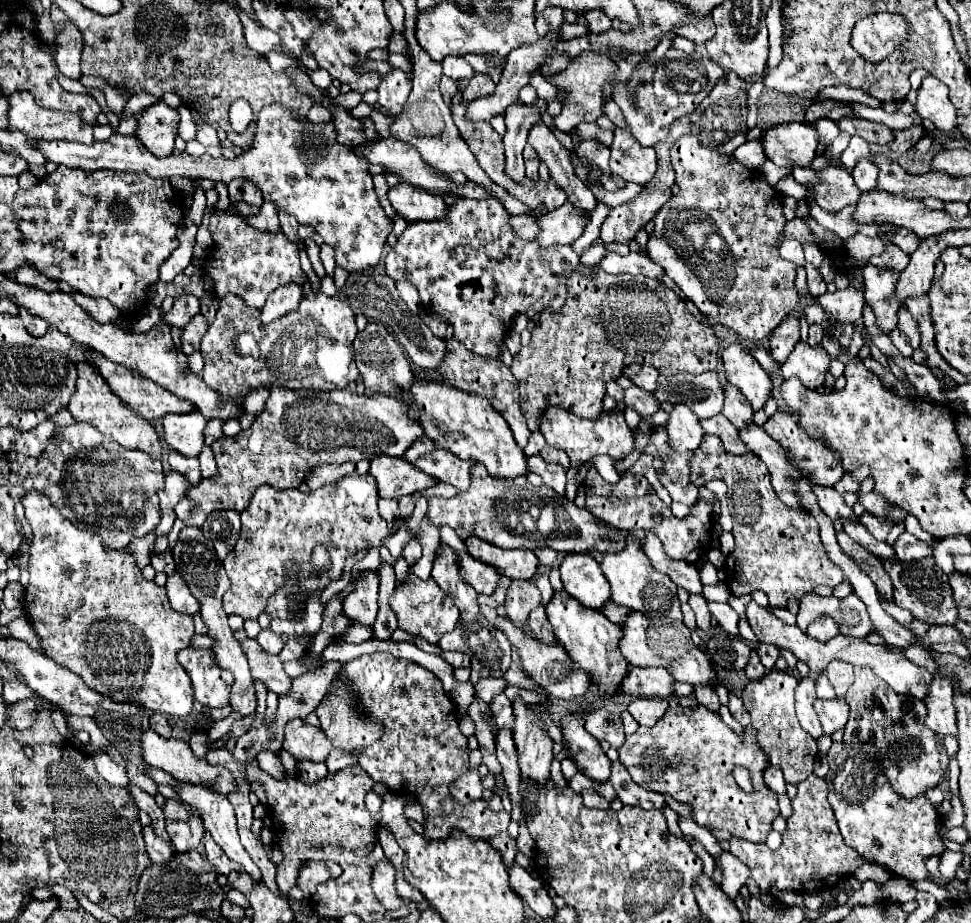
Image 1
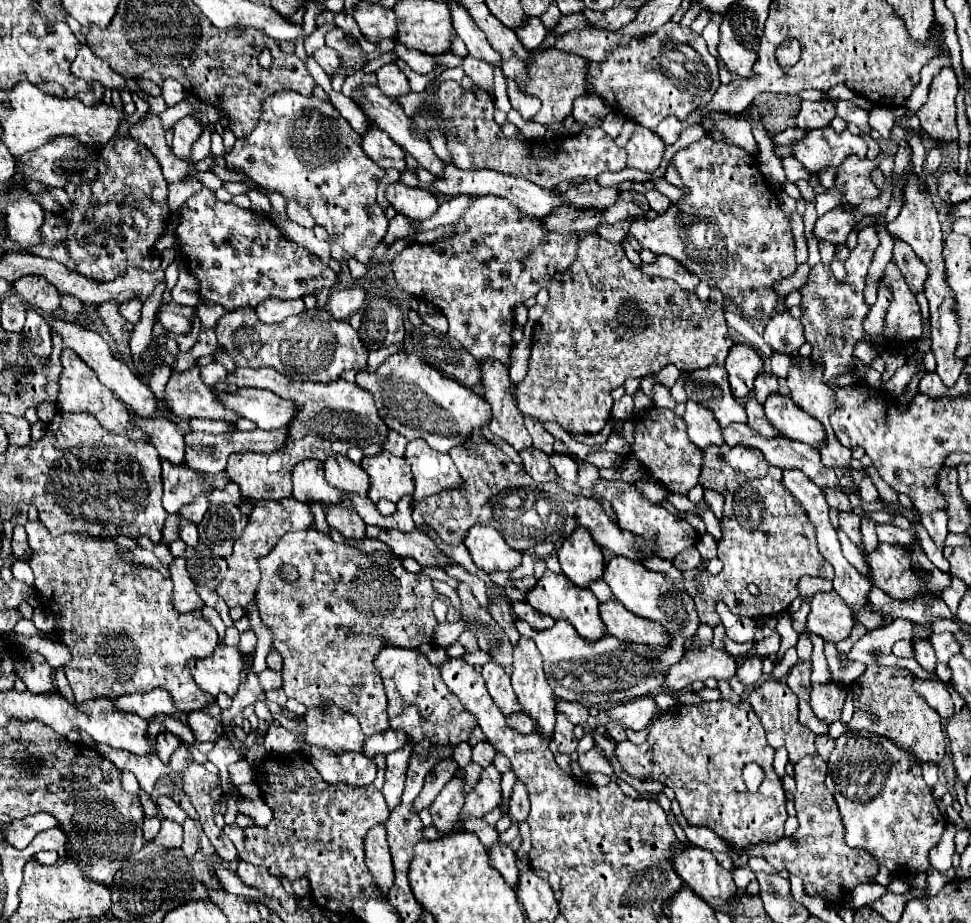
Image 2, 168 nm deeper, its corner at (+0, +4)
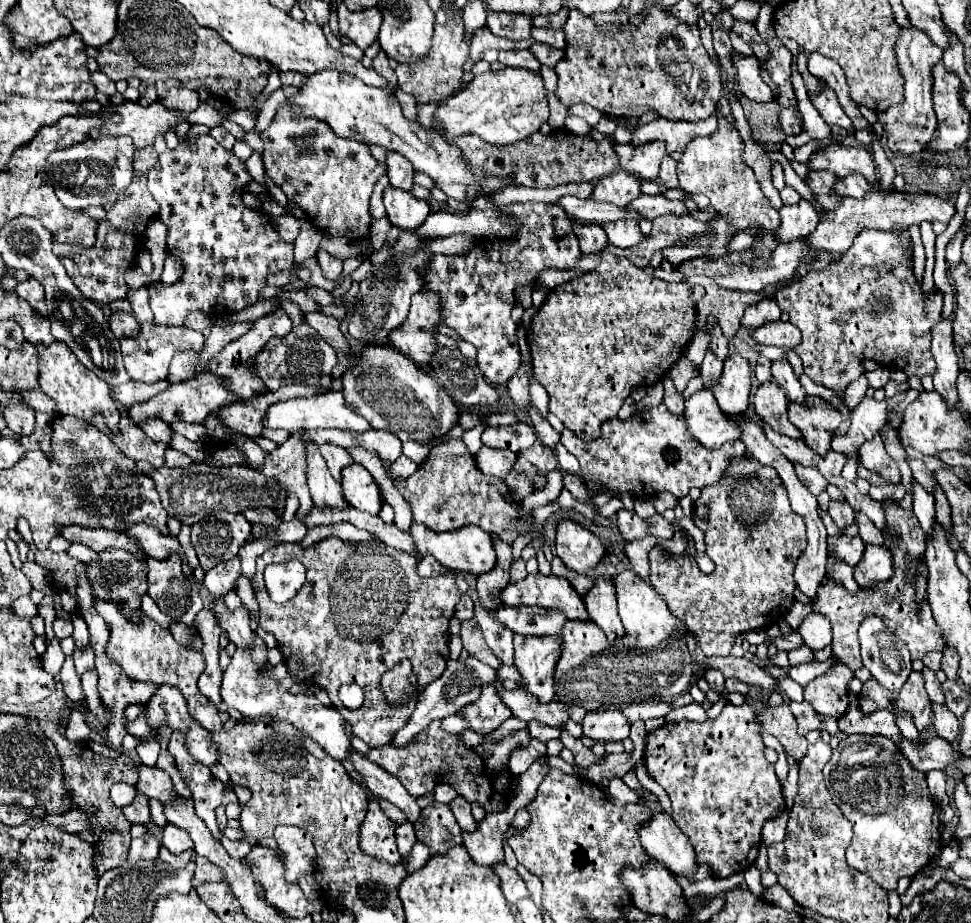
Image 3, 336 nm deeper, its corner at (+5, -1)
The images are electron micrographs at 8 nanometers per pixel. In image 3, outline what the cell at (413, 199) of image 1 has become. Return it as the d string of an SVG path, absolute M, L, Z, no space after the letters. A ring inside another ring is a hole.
M392 186L384 190L384 206L390 224L400 230L416 230L430 214L426 200L418 200L410 192Z

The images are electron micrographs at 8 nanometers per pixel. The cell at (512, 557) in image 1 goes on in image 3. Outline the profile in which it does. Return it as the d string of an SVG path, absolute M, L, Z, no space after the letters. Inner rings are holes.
M412 522L408 534L412 536L416 552L420 556L434 554L436 560L448 570L484 574L484 572L490 572L496 566L496 552L494 552L494 546L492 546L492 536L488 536L488 532L480 532L480 528L464 526L464 528L456 528L452 532L432 532L430 528Z

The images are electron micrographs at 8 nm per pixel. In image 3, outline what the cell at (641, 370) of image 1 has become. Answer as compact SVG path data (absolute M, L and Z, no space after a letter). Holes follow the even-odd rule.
M680 358L680 360L670 368L670 372L668 372L668 376L674 380L674 386L676 386L678 392L684 392L688 380L696 378L698 374L700 374L698 366L696 366L694 362L690 362L688 358Z

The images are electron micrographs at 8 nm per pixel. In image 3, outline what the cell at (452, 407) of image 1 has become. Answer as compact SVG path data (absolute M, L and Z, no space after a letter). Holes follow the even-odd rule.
M366 344L360 350L356 368L352 368L352 372L346 370L342 382L346 402L356 408L356 412L360 412L372 424L372 428L388 430L402 442L414 440L426 444L444 436L456 424L458 408L452 398L442 388L438 388L434 378L422 372L416 362L408 360L392 346Z

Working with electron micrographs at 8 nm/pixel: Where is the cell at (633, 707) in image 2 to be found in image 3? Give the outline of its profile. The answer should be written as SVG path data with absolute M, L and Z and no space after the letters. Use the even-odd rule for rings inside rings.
M620 710L588 712L582 720L582 736L600 744L624 740L630 736L630 722Z

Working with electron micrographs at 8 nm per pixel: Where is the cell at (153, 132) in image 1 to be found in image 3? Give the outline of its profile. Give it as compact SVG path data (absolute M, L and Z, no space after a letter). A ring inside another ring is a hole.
M210 134L198 136L198 150L190 152L184 142L176 150L166 150L158 156L158 170L148 172L148 190L160 206L160 216L168 228L168 250L184 262L184 274L176 284L152 282L150 284L150 306L156 316L156 324L184 326L186 318L200 310L206 314L240 312L244 306L252 306L258 292L264 288L268 274L290 268L294 264L292 246L282 242L276 228L268 224L262 212L250 210L242 202L244 188L252 182L246 164L230 150L224 150Z

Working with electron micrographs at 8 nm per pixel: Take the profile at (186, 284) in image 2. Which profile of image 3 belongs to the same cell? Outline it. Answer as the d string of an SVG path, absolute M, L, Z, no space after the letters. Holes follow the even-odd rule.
M168 256L166 258L166 266L164 266L164 272L162 272L162 282L166 284L172 284L176 282L180 276L182 276L182 264L174 258L174 256Z

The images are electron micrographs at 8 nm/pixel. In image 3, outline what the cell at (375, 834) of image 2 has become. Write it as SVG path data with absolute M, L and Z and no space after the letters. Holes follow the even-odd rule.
M370 800L366 820L360 828L360 848L378 860L398 864L400 854L396 848L394 830L394 822L382 812L380 804L376 800Z

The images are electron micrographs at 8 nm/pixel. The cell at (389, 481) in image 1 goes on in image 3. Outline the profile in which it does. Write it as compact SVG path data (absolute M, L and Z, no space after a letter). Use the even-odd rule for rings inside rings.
M362 464L346 466L342 472L342 492L344 500L356 510L378 514L382 508L382 498L378 484Z

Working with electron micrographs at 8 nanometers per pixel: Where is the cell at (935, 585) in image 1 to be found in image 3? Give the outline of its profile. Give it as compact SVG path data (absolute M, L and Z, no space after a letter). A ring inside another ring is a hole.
M866 544L860 564L854 568L854 578L862 588L872 588L880 580L892 578L892 554L886 546Z

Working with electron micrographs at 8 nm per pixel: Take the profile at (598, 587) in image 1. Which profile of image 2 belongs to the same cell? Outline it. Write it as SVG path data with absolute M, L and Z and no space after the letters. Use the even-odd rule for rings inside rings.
M579 527L573 531L573 535L563 541L557 555L563 575L577 587L587 589L591 583L603 579L605 561L587 529Z

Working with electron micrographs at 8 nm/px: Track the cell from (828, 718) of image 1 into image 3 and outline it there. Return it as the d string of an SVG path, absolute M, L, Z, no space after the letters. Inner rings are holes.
M832 658L834 664L826 674L816 676L804 686L804 700L812 704L818 714L840 718L848 708L848 682L854 678L854 672L844 666L842 660Z

